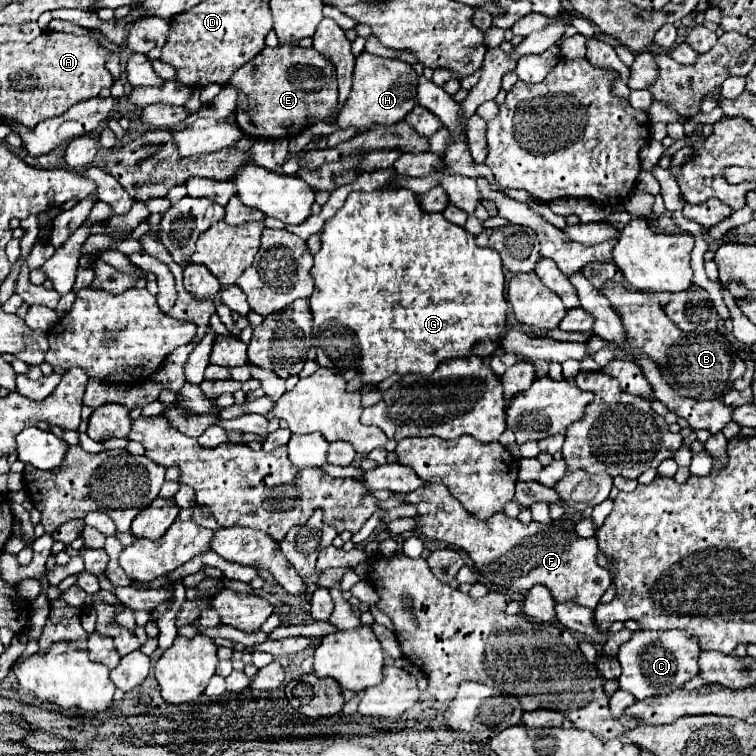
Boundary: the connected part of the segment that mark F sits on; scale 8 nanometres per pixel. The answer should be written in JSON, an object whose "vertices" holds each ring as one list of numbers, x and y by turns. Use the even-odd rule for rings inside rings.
{"vertices":[[426,484,422,490,410,492,406,502,418,506,418,516,422,518,420,530,428,538,466,550,486,584,518,588,524,592,534,584,544,584,550,588,556,602,574,602,588,608,596,608,600,596,610,586,610,572,596,562,596,538,576,536,572,520,560,518,548,524,530,522,524,526,520,520,508,518,502,512,482,522,480,518,474,518,474,514,462,510,462,504,442,484]]}

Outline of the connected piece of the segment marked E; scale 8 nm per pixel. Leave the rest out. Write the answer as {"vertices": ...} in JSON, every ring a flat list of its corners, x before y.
{"vertices":[[278,44,276,48,266,46,262,54,242,66,226,86,238,90,234,118,238,128,254,140,296,138,316,122,336,128,334,110,338,106,338,86,334,66,312,48,296,44]]}

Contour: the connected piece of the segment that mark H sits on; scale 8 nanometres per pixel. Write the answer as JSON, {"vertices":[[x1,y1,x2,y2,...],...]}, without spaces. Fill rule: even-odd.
{"vertices":[[362,52,360,56,356,56,352,90,338,114,338,126,340,128,356,126,358,130,368,130,372,124,400,122,416,106,416,88,418,88,416,80,418,74,408,62]]}

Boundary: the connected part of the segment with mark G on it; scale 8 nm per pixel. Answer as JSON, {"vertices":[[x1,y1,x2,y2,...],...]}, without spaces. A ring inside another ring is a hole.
{"vertices":[[378,190,378,192,352,192,344,206,336,210,336,214,322,228,322,246,318,254,314,254,314,266,310,270,314,278,314,292,310,296,310,310,314,316,312,338,314,348,318,350,316,362,320,366,340,370,346,378,362,374,364,384,378,384,392,374,432,374,436,366,450,358,466,358,466,356,490,356,500,346,500,336,506,326,506,298,504,298,504,270,500,254,492,248,480,248,476,244,476,236,468,234,462,226,454,226,444,218,442,212,426,214,418,206,418,198,410,190]]}

